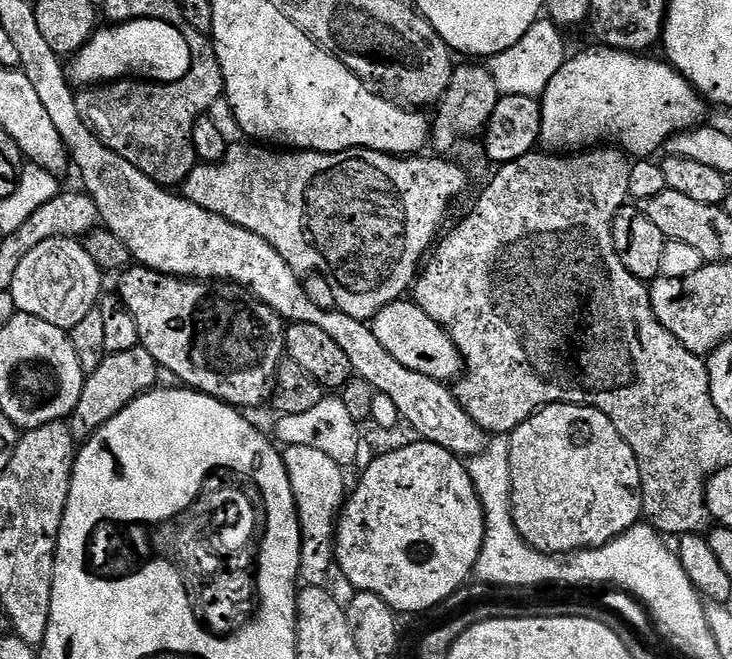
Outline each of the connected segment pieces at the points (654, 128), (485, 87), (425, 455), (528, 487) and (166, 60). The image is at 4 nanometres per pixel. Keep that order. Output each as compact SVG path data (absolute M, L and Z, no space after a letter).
M595 46L596 48L588 48L585 52L580 52L577 56L569 55L565 59L563 66L558 70L558 74L554 74L554 78L550 78L550 86L546 86L544 95L540 100L540 109L542 110L542 126L540 127L539 147L549 154L579 154L585 150L591 150L601 146L619 146L629 157L632 158L652 158L657 154L656 151L663 149L672 137L680 132L687 132L690 128L695 128L701 123L700 120L704 116L705 101L699 92L693 88L681 72L676 71L671 64L660 60L647 60L649 57L644 54L635 52L619 52L616 48L606 48L603 46Z
M480 62L457 63L452 69L450 86L446 86L444 96L435 105L436 120L430 124L430 140L436 143L437 153L448 154L451 148L459 146L463 140L471 136L479 137L484 129L488 127L490 114L494 114L494 106L498 106L501 93L490 74L490 70Z
M417 439L416 444L404 444L401 448L396 448L393 452L384 452L381 456L376 456L368 464L368 469L360 476L360 481L356 484L356 489L347 493L344 506L340 510L340 519L336 521L336 562L335 567L341 572L356 592L369 592L382 602L386 602L392 607L392 611L397 614L403 612L424 612L427 608L432 608L435 604L440 604L443 600L448 600L476 571L478 554L482 554L482 542L486 534L486 518L484 517L484 507L480 501L478 490L474 490L474 482L468 473L467 463L461 457L456 456L450 450L442 446L432 444L429 440Z
M547 404L512 431L508 440L508 457L514 526L518 534L522 534L522 538L534 550L545 552L548 556L566 556L574 552L583 552L586 548L600 548L603 544L618 538L626 530L630 530L635 524L641 523L644 516L644 503L640 493L640 471L638 462L634 458L634 450L630 450L626 438L618 434L614 422L610 422L610 418L606 418L606 414L602 414L597 408L587 408L584 404Z
M131 20L125 24L112 24L107 27L108 28L101 27L99 30L93 32L90 39L86 42L86 46L82 46L82 50L77 52L75 56L67 61L66 71L68 78L72 81L73 85L99 86L105 82L115 82L117 80L127 80L129 78L146 80L154 84L176 84L182 78L186 78L188 76L188 71L192 69L192 48L188 44L188 39L184 36L183 32L180 32L177 28L170 26L166 22L162 22L161 20Z

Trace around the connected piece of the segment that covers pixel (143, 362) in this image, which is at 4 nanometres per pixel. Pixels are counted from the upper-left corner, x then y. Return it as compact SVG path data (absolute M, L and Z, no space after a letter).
M145 348L122 350L122 354L107 354L102 366L94 370L85 379L82 386L82 398L78 398L78 406L72 411L70 427L72 437L78 442L89 440L114 414L118 414L132 400L136 400L144 392L157 387L157 378L161 370L156 360Z

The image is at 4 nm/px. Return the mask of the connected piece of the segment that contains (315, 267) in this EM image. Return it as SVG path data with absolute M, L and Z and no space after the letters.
M232 142L228 145L226 158L220 164L197 163L196 169L189 174L182 185L182 195L190 202L194 202L194 206L202 206L202 210L210 210L246 230L258 234L258 238L270 242L270 246L274 246L274 250L278 250L278 254L282 254L282 258L286 258L290 270L294 270L298 274L314 272L322 274L334 290L336 308L341 312L350 314L350 318L370 322L386 305L393 304L396 300L401 299L407 293L404 291L407 288L409 291L413 287L418 269L425 257L429 255L434 241L437 239L436 231L443 226L444 219L448 216L448 207L455 202L456 196L463 194L464 187L468 184L467 174L458 165L447 164L444 161L447 159L444 158L427 160L426 157L427 155L424 154L407 158L390 156L386 152L375 152L369 148L347 148L341 152L309 152L307 150L277 150L275 147L261 146L256 142Z

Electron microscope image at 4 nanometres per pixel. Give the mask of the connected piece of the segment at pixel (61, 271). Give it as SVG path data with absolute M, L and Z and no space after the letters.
M59 236L34 246L34 250L22 258L10 291L17 312L42 318L42 322L50 322L50 326L71 330L97 307L102 296L100 277L102 271L80 240Z

